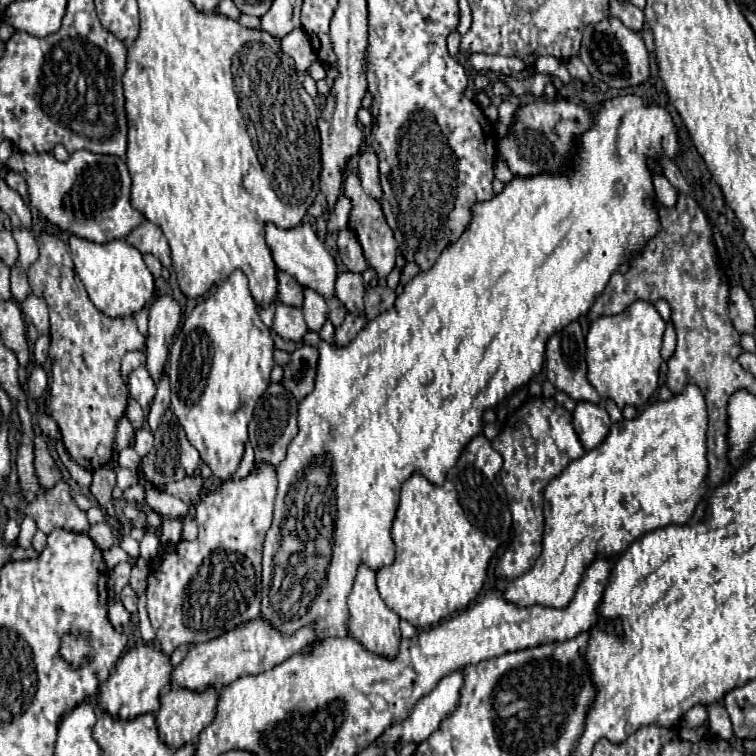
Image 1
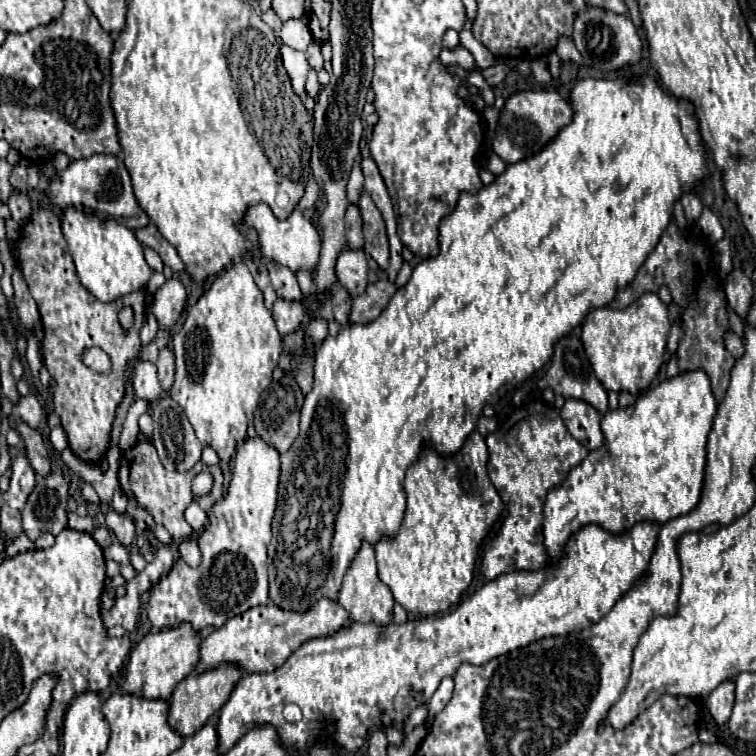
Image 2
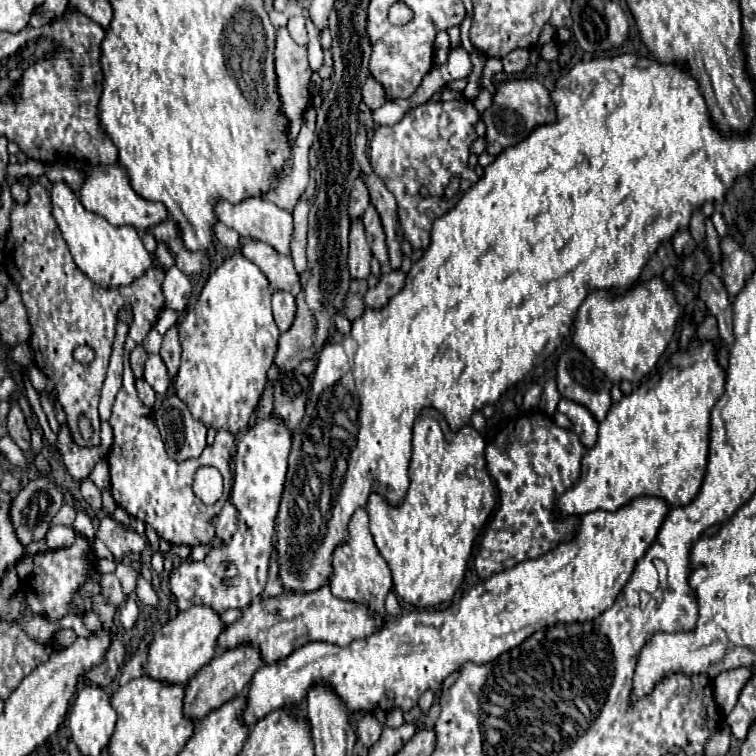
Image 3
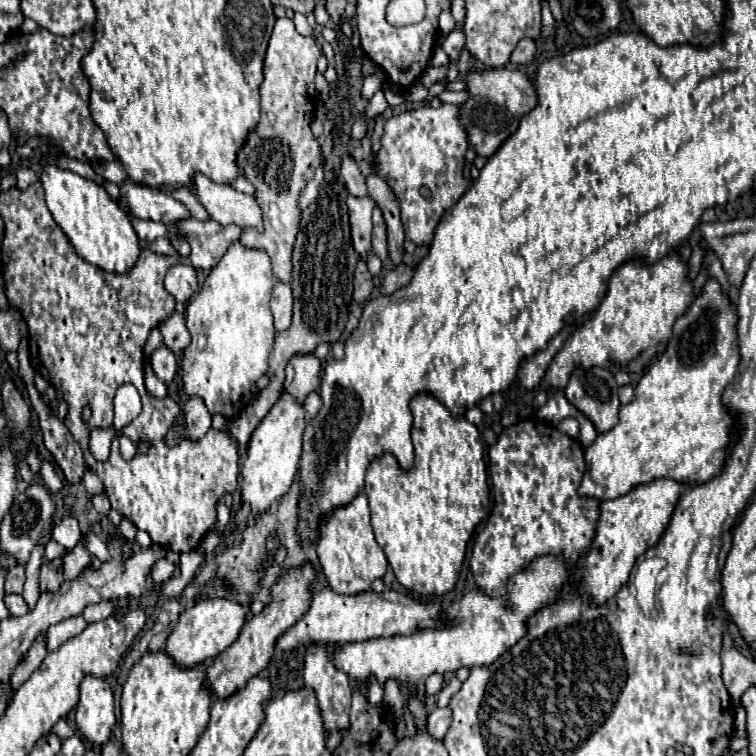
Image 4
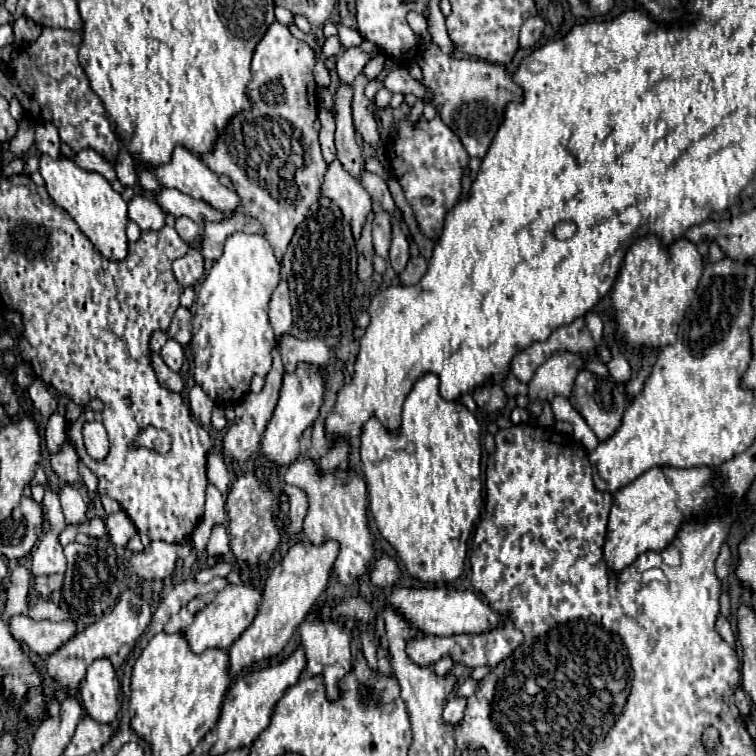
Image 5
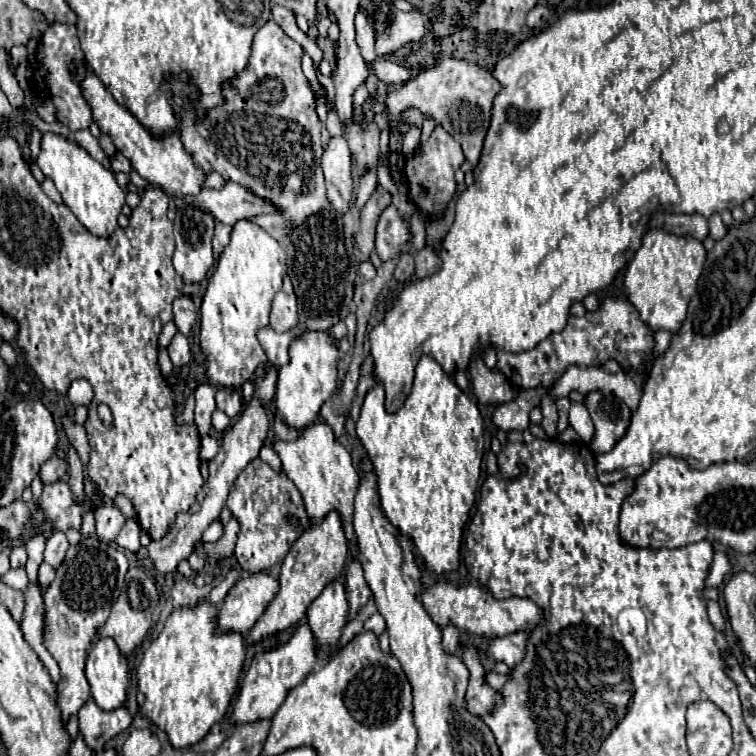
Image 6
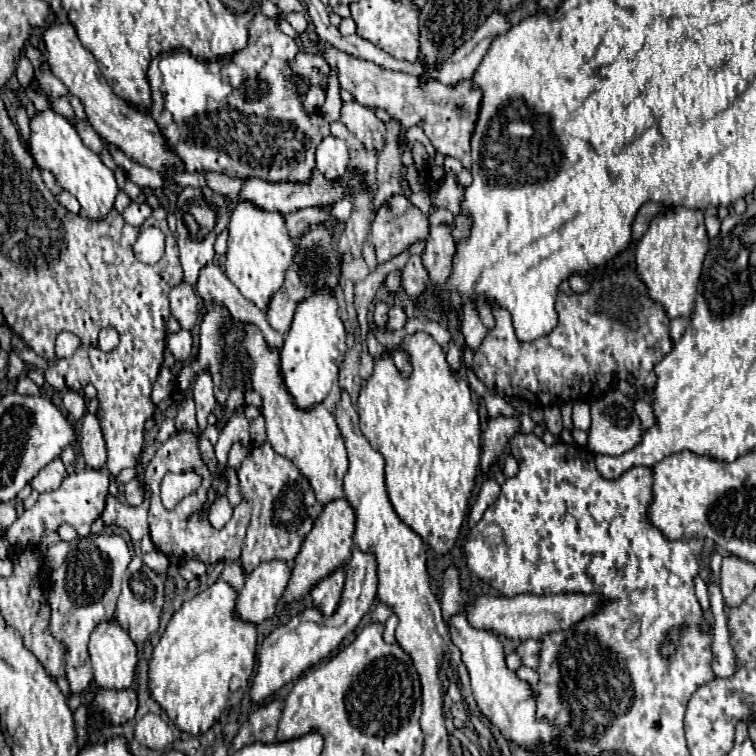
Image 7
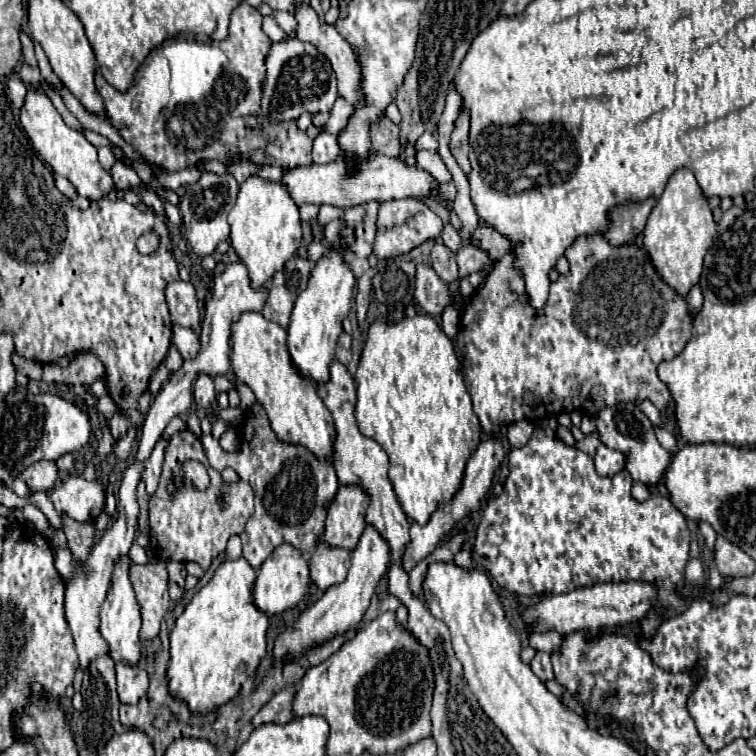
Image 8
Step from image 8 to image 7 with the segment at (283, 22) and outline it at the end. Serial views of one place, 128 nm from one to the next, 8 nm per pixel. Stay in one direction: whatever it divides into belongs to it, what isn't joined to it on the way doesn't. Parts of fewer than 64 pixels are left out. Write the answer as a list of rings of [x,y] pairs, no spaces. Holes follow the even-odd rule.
[[[300,12],[290,14],[290,16],[288,16],[288,24],[290,24],[298,34],[304,34],[304,32],[306,32],[306,28],[308,28],[306,18],[304,18],[304,14],[300,14]]]

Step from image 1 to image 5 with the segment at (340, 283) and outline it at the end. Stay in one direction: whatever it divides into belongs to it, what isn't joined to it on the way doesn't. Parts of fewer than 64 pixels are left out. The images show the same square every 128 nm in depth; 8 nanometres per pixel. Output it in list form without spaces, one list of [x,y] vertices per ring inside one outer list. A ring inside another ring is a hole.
[[[334,160],[328,166],[328,172],[324,176],[322,194],[324,196],[328,194],[328,198],[340,206],[344,218],[352,226],[354,238],[358,240],[360,232],[366,224],[366,218],[372,212],[372,198],[362,188],[362,184],[358,180],[354,180],[352,176],[348,176],[348,172],[342,168],[342,164],[338,160]]]

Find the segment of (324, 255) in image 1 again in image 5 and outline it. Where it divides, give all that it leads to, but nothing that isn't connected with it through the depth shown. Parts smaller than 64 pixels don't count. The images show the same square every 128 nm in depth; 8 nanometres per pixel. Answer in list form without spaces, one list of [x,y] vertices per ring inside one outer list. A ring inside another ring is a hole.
[[[176,148],[172,154],[172,160],[168,164],[156,168],[156,176],[164,188],[176,188],[176,190],[180,190],[180,192],[184,192],[196,200],[204,200],[206,204],[210,204],[214,210],[218,210],[222,214],[236,214],[242,208],[242,200],[240,200],[238,192],[222,186],[218,182],[218,176],[200,158],[196,158],[186,148]]]

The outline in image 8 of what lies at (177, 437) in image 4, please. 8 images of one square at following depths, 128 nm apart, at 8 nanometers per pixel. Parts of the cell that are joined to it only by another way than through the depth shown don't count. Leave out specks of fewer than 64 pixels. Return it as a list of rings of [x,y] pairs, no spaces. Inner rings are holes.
[[[200,374],[194,382],[194,402],[200,410],[210,410],[216,404],[214,382],[208,374]]]

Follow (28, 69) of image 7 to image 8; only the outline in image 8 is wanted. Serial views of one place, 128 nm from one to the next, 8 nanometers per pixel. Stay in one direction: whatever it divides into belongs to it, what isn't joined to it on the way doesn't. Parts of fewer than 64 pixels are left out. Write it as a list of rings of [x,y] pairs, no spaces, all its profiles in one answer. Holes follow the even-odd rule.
[[[20,32],[20,42],[22,42],[22,58],[24,58],[24,64],[36,68],[38,62],[36,62],[36,56],[34,56],[34,44],[32,44],[30,36],[24,34],[24,32]]]

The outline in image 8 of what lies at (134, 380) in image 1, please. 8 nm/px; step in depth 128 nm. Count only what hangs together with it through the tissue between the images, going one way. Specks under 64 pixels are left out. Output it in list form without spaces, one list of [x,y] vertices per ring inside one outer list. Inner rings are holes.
[[[182,326],[172,328],[172,344],[178,348],[178,352],[182,354],[184,360],[194,358],[200,350],[198,336],[190,328],[182,328]]]

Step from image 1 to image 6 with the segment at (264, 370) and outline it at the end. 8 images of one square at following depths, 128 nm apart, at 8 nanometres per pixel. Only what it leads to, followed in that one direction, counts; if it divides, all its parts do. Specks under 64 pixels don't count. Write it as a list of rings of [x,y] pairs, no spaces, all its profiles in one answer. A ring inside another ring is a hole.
[[[238,220],[230,242],[220,254],[214,274],[208,280],[200,308],[200,350],[204,356],[206,380],[212,386],[238,390],[256,368],[268,364],[266,352],[258,344],[258,330],[268,326],[270,304],[286,274],[286,252],[260,226]]]

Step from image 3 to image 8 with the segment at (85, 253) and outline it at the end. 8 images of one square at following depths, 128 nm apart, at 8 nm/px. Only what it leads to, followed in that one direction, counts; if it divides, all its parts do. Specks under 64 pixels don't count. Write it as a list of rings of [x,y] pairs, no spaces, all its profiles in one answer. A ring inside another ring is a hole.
[[[38,88],[28,90],[24,108],[20,110],[20,124],[22,122],[24,122],[24,130],[33,150],[56,174],[72,182],[78,196],[96,202],[96,200],[106,198],[114,190],[112,176],[100,166],[96,148],[78,130],[72,130],[70,126],[64,124],[62,116],[58,114],[50,98],[44,94],[44,90],[38,90]]]

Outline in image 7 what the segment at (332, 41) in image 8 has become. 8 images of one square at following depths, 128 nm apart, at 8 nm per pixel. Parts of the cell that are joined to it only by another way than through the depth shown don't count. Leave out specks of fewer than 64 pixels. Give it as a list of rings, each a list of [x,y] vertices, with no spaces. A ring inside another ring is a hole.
[[[322,46],[322,54],[330,66],[338,68],[340,86],[344,90],[350,90],[356,102],[368,108],[382,108],[390,114],[394,122],[398,122],[400,138],[410,126],[418,124],[426,130],[426,136],[438,148],[438,152],[442,152],[444,156],[458,158],[464,168],[472,166],[470,138],[474,134],[482,102],[482,90],[472,78],[462,80],[454,86],[444,86],[438,80],[420,80],[404,72],[384,70],[366,60],[356,60],[354,56],[348,56],[336,50],[334,46]]]

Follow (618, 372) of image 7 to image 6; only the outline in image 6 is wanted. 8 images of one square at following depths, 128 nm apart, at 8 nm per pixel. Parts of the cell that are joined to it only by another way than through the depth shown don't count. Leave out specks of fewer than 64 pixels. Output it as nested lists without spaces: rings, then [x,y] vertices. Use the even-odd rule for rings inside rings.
[[[604,298],[598,312],[586,312],[582,318],[570,316],[562,332],[554,332],[552,338],[546,338],[544,344],[538,344],[532,350],[512,354],[498,350],[498,370],[508,378],[510,384],[518,388],[536,388],[554,384],[570,364],[576,366],[600,366],[608,358],[620,362],[622,368],[644,370],[644,358],[652,350],[654,338],[650,328],[640,322],[636,308],[622,298]],[[574,322],[574,324],[570,324]]]

